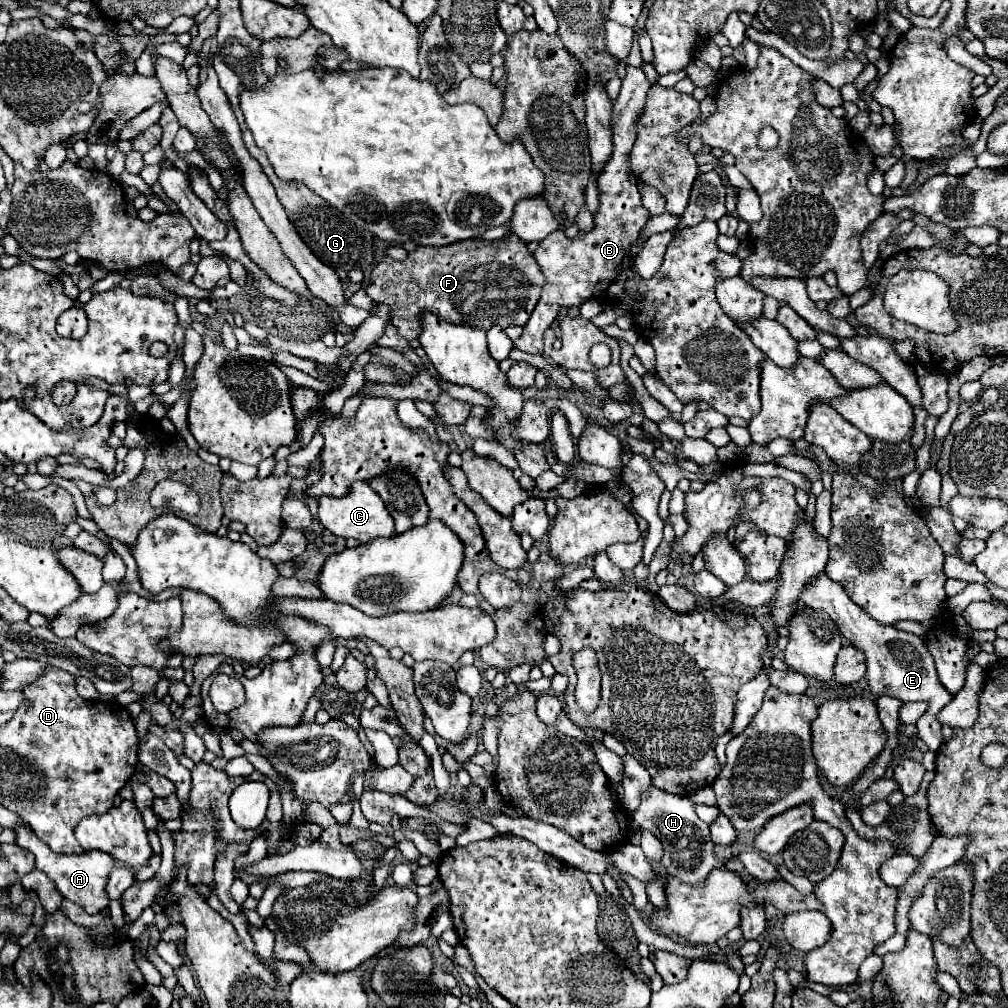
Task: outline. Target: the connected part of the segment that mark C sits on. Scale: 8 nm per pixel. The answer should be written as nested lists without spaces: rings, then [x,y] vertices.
[[[357,481],[349,487],[349,495],[337,497],[321,497],[319,499],[319,521],[321,525],[339,537],[353,537],[359,543],[369,543],[375,537],[393,537],[395,523],[389,511],[385,511],[385,503],[381,503],[379,495],[367,485],[367,481]]]

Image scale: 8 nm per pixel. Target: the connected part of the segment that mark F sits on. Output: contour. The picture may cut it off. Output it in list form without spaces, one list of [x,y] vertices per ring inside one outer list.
[[[507,235],[505,239],[491,243],[485,239],[467,239],[449,247],[417,247],[415,251],[407,253],[405,261],[383,257],[371,271],[371,279],[365,291],[375,303],[391,307],[391,321],[395,329],[407,341],[413,341],[423,331],[423,313],[435,313],[437,317],[455,325],[469,325],[485,331],[493,325],[499,325],[501,329],[507,329],[509,325],[525,325],[539,301],[543,283],[545,279],[537,267],[537,261],[533,259],[533,253],[527,251],[527,243],[517,239],[517,235]]]

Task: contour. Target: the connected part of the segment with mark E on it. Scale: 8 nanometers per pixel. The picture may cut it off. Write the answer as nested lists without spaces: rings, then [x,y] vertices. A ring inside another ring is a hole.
[[[825,573],[806,587],[804,593],[799,596],[799,601],[814,610],[825,611],[837,623],[841,635],[847,641],[851,641],[851,645],[865,651],[867,655],[867,677],[865,679],[867,679],[869,691],[875,697],[887,695],[903,703],[925,701],[929,705],[929,709],[915,723],[917,737],[923,739],[931,751],[937,751],[943,745],[941,723],[937,721],[937,713],[953,699],[953,695],[949,695],[949,691],[941,687],[933,657],[927,645],[923,643],[923,639],[913,633],[899,631],[893,625],[879,625],[857,603],[853,603],[853,599],[847,595],[841,584],[831,581]]]

